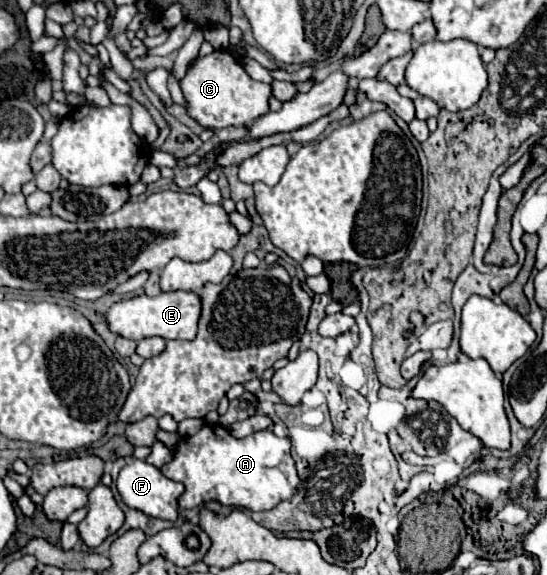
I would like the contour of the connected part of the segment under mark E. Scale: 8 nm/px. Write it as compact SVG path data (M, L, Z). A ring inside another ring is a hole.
M171 291L159 293L157 297L135 297L127 301L115 303L107 313L107 325L113 333L123 335L125 339L141 341L147 337L163 337L163 339L195 339L197 335L197 319L201 315L201 295L191 291Z

